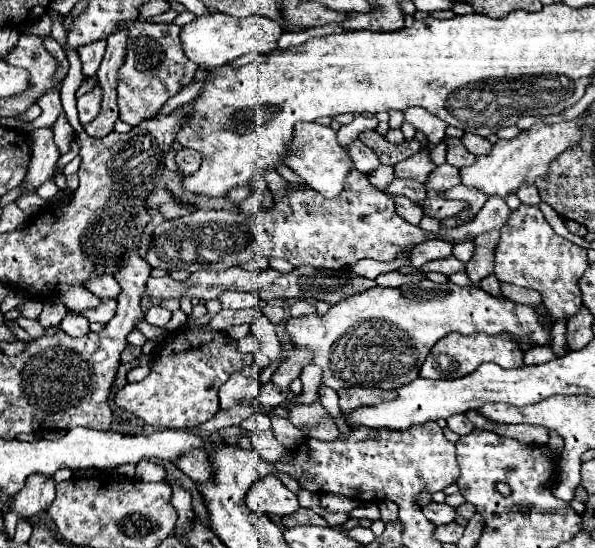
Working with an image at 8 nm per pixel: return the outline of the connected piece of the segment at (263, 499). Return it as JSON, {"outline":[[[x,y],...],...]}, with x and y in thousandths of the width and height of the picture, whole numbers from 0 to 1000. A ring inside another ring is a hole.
{"outline":[[[466,869],[435,872],[418,894],[415,920],[422,931],[449,942],[482,942],[503,931],[499,905]]]}

